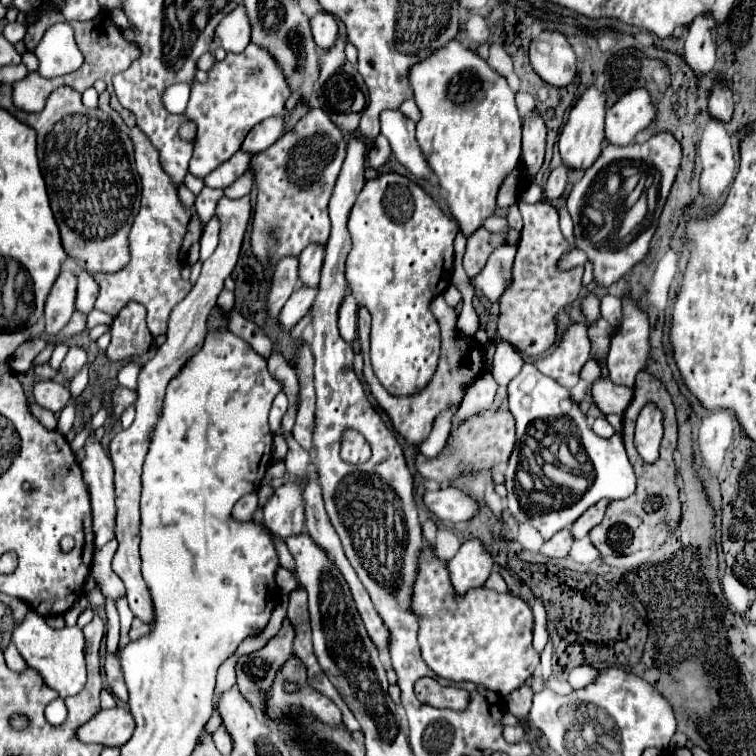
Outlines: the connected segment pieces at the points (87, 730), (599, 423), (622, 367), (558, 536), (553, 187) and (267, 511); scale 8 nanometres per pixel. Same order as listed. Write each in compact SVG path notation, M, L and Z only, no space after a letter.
M113 707L99 711L85 725L77 729L77 737L83 743L99 743L103 747L121 747L131 739L135 719L125 707Z
M597 417L591 429L595 431L595 435L599 435L599 437L603 437L603 439L613 437L613 433L615 433L615 429L609 425L609 421L607 421L605 417Z
M631 297L623 299L623 323L615 331L609 351L609 377L615 385L633 387L635 375L649 357L649 319Z
M563 529L563 531L555 533L549 541L543 543L543 547L541 547L541 555L551 557L551 559L567 557L567 553L569 553L569 549L571 549L571 543L573 543L573 537L571 537L569 529Z
M563 165L553 169L545 183L545 201L553 201L553 199L561 197L565 191L567 179L569 179L569 173L567 173L567 169L563 169Z
M283 485L263 507L263 525L281 539L303 533L303 503L299 485Z

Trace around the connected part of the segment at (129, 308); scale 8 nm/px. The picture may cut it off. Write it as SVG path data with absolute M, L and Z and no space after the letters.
M129 303L121 309L111 325L111 345L107 357L111 361L133 359L147 353L153 337L145 325L145 309L139 303Z

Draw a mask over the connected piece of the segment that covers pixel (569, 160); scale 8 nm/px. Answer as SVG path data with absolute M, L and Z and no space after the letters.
M589 87L575 103L575 107L569 113L569 119L561 131L559 137L559 153L561 153L561 161L567 169L575 171L575 173L583 173L587 171L595 159L601 155L601 143L605 139L603 129L605 129L605 95L597 89L597 87Z

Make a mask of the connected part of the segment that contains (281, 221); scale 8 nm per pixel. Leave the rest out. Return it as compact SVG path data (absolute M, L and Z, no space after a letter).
M309 109L291 131L285 131L279 141L275 141L265 151L251 157L249 171L257 183L257 203L253 213L253 231L251 231L251 249L255 259L263 267L275 267L283 257L299 257L299 253L311 245L325 245L329 239L329 199L339 177L339 169L345 157L345 135L343 131L323 113L323 109Z

